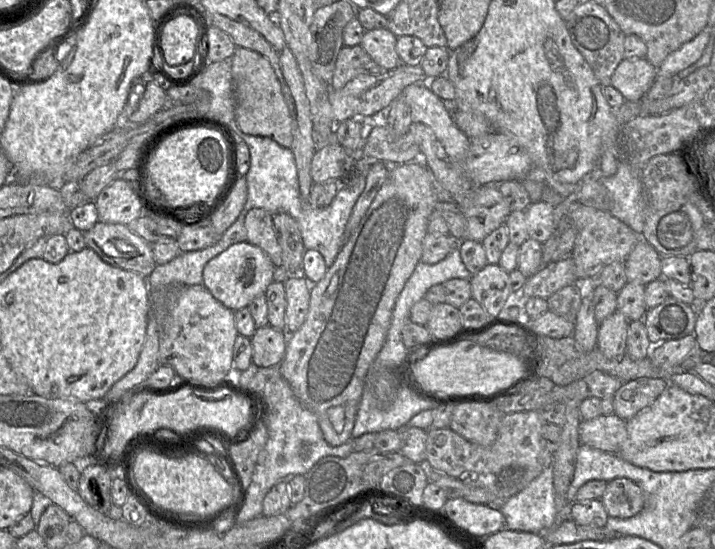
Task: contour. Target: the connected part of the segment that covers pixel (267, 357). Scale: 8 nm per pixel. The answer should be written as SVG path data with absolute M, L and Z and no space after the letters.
M270 325L256 328L250 338L252 344L252 363L259 367L279 365L284 359L288 334Z

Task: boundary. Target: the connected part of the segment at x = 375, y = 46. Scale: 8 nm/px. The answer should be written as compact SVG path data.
M388 28L365 30L361 45L384 70L394 69L401 64L396 51L398 37Z

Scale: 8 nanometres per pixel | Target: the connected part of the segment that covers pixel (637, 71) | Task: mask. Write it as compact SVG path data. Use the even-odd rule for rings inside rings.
M646 58L623 59L611 77L611 85L615 87L626 101L640 101L657 77L657 68Z

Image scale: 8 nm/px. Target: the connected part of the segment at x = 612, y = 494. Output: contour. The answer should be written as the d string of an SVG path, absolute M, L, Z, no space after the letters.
M627 478L607 482L600 498L609 517L627 519L640 513L645 504L641 488Z

